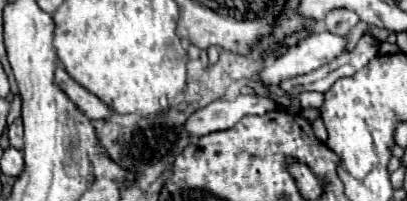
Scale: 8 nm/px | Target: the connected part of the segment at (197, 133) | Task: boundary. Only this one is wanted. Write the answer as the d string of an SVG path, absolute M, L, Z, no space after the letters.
M241 94L231 102L215 100L209 106L195 110L187 118L185 130L191 138L201 138L211 132L233 128L247 114L265 114L269 110L275 110L275 102L265 96Z

